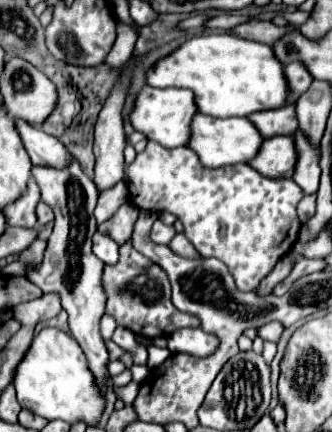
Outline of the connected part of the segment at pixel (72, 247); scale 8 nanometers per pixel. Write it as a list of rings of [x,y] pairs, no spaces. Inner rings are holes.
[[[77,160],[69,162],[69,168],[53,168],[53,166],[33,166],[31,176],[35,178],[39,190],[41,190],[41,200],[49,204],[55,212],[55,228],[49,238],[49,246],[45,250],[43,264],[39,268],[29,270],[27,278],[39,286],[43,292],[57,292],[61,294],[63,308],[69,314],[69,326],[73,338],[79,342],[83,348],[89,370],[97,382],[99,388],[113,388],[117,392],[117,398],[121,398],[125,404],[133,404],[137,398],[137,384],[129,382],[123,388],[115,388],[107,364],[109,364],[109,354],[105,348],[105,340],[99,334],[99,318],[105,312],[105,292],[101,288],[101,274],[103,274],[103,262],[95,258],[91,252],[91,238],[97,230],[97,222],[93,216],[95,204],[97,204],[97,188],[91,178],[87,178],[77,164]]]

